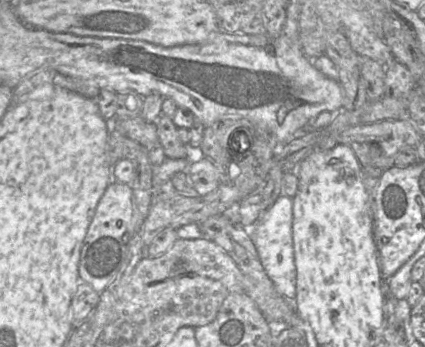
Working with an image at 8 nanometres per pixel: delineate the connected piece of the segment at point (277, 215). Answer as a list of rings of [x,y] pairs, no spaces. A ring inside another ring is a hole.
[[[281,194],[252,227],[244,227],[250,228],[250,236],[258,252],[261,264],[276,291],[289,302],[294,302],[296,299],[297,281],[292,226],[293,199]]]

